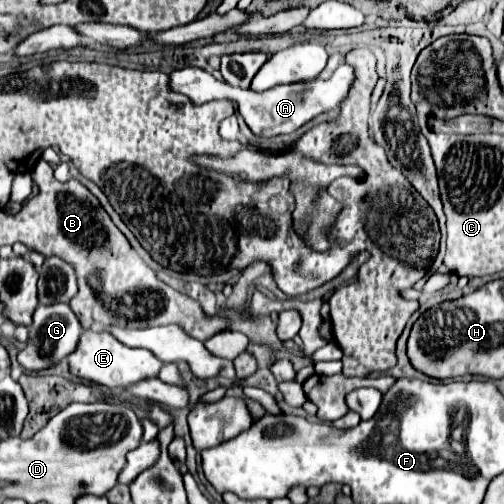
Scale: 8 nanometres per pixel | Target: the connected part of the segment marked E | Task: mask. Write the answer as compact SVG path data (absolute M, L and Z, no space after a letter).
M92 326L86 332L82 332L78 348L68 356L68 362L70 362L72 374L76 374L80 378L88 378L110 390L116 390L120 386L122 388L132 386L140 380L158 378L158 374L164 366L164 362L160 362L156 356L152 356L152 352L148 352L144 348L128 348L122 342L118 342L112 334L102 330L100 326Z

